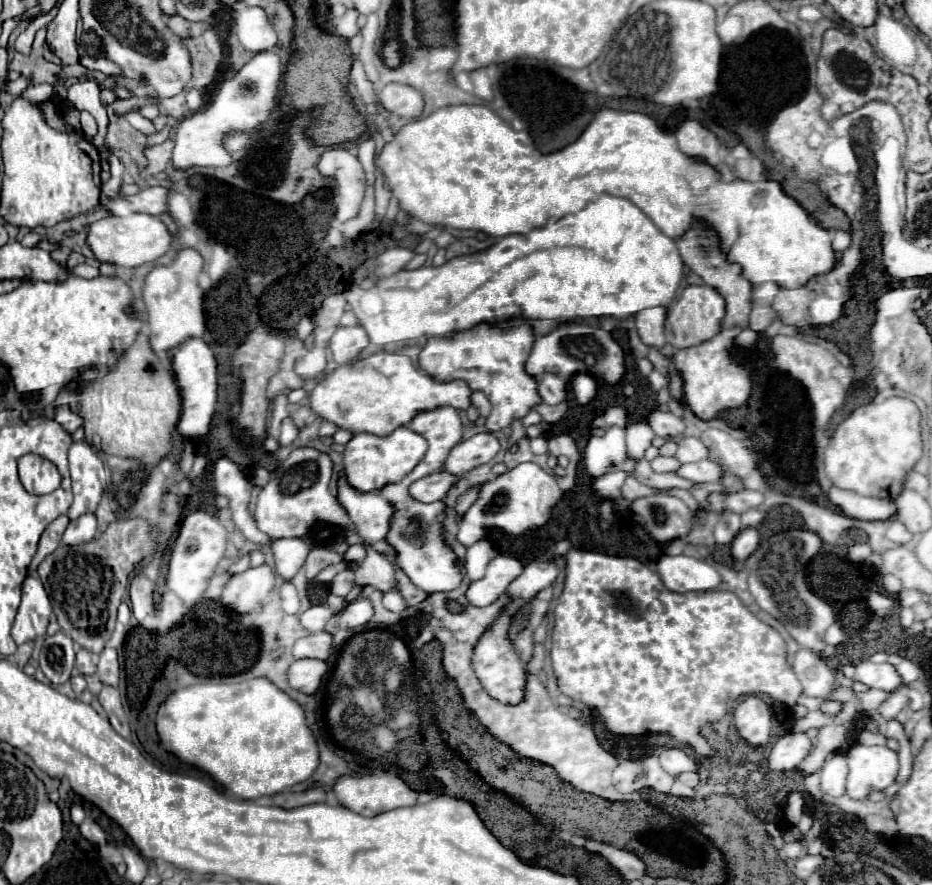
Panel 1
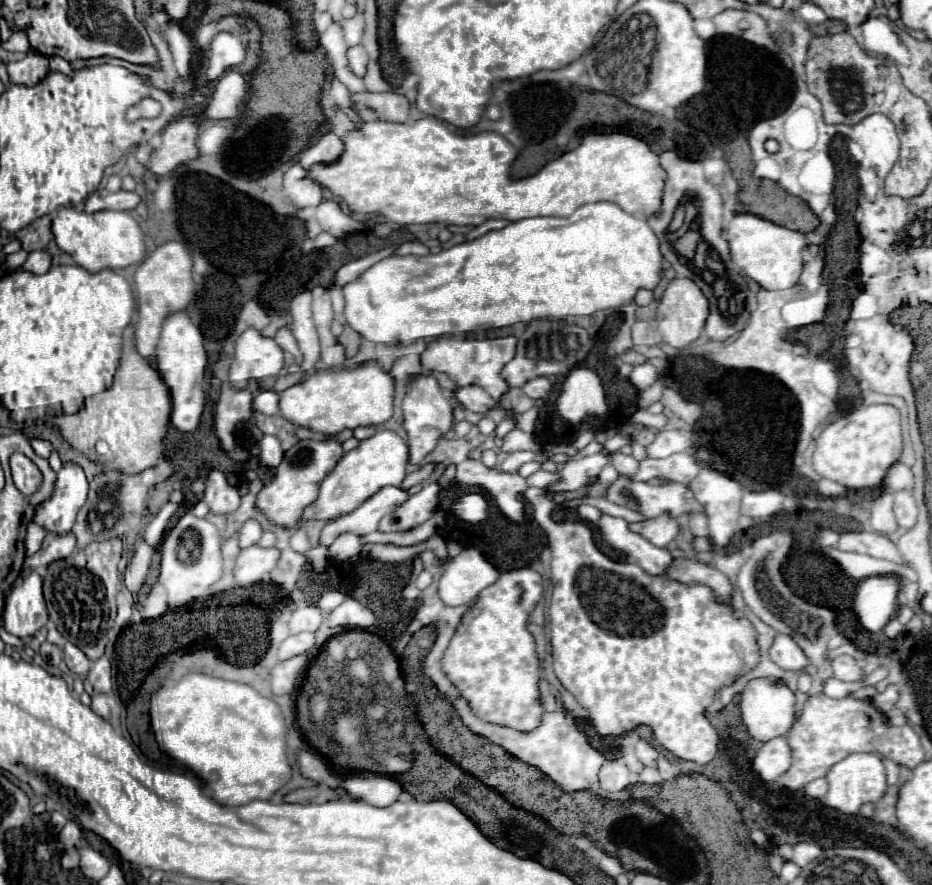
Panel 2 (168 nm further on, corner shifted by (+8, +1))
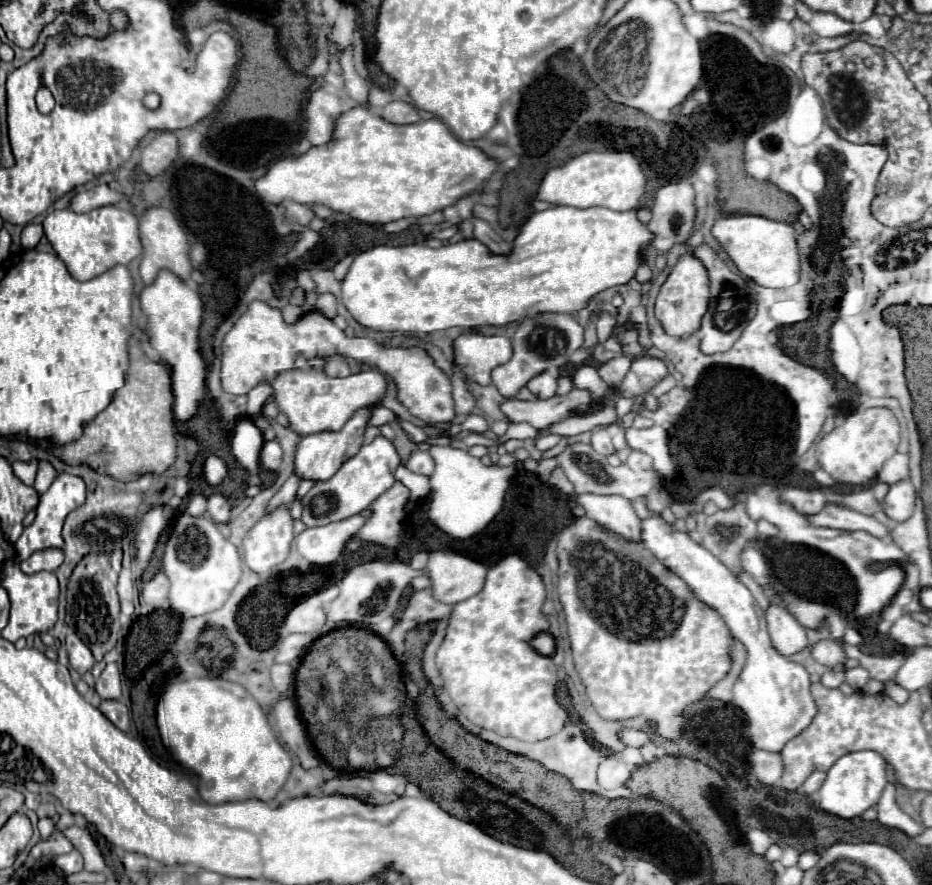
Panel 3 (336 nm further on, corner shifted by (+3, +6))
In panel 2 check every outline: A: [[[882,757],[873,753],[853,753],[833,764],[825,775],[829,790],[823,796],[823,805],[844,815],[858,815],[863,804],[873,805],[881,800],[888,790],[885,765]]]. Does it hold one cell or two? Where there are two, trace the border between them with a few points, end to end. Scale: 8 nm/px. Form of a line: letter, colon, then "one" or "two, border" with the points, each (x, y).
A: one

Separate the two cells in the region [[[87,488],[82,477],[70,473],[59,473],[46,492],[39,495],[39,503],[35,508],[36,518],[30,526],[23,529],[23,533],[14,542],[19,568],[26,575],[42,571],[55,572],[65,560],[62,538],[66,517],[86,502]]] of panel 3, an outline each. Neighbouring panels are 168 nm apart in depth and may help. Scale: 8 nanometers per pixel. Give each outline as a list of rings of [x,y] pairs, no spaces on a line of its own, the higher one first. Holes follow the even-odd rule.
[[[70,473],[57,474],[52,485],[46,492],[39,495],[39,503],[35,508],[36,518],[34,518],[33,523],[23,529],[23,533],[13,544],[16,548],[17,562],[22,562],[22,560],[27,559],[32,553],[39,550],[63,548],[62,531],[66,517],[69,517],[69,514],[73,513],[74,509],[78,509],[80,505],[86,502],[86,496],[86,482],[82,480],[82,477]]]
[[[51,548],[36,551],[30,557],[19,562],[19,568],[26,575],[42,571],[55,572],[65,560],[65,553],[63,548]]]

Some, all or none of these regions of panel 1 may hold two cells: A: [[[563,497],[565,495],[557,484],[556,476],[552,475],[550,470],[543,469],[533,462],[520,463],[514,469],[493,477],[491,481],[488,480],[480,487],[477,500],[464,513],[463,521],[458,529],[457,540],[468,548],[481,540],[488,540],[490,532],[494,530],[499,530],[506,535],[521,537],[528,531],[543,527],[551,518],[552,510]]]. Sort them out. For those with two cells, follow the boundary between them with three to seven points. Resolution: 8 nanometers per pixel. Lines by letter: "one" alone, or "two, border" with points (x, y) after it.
A: one

